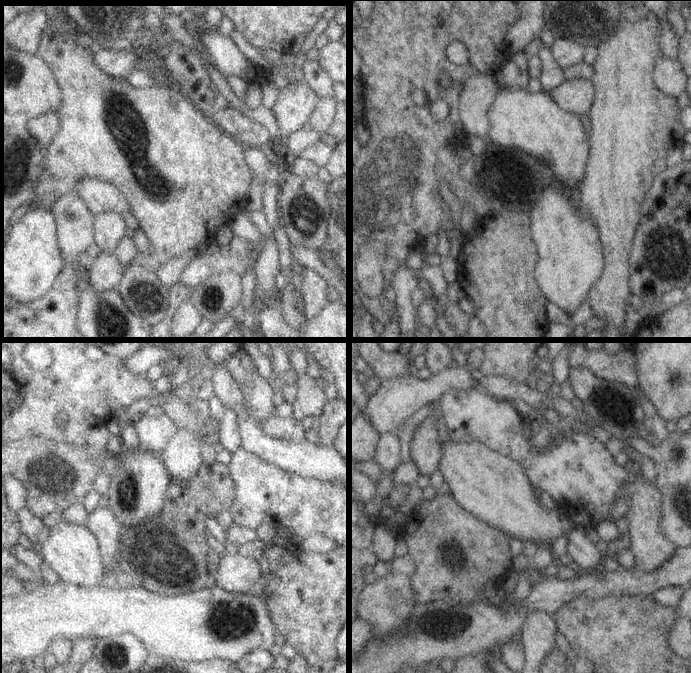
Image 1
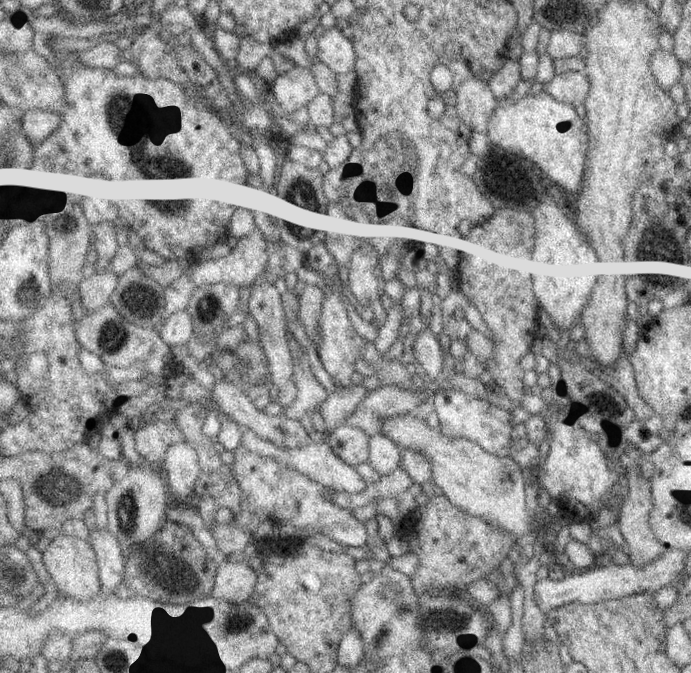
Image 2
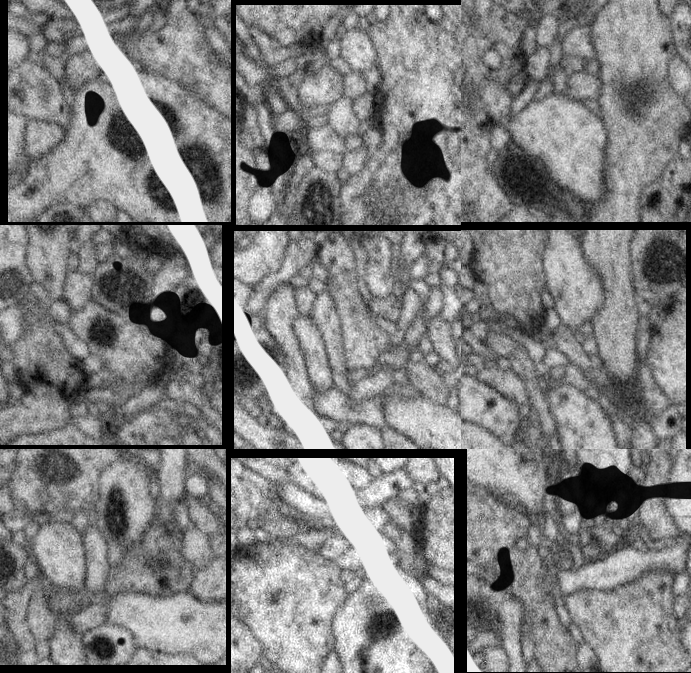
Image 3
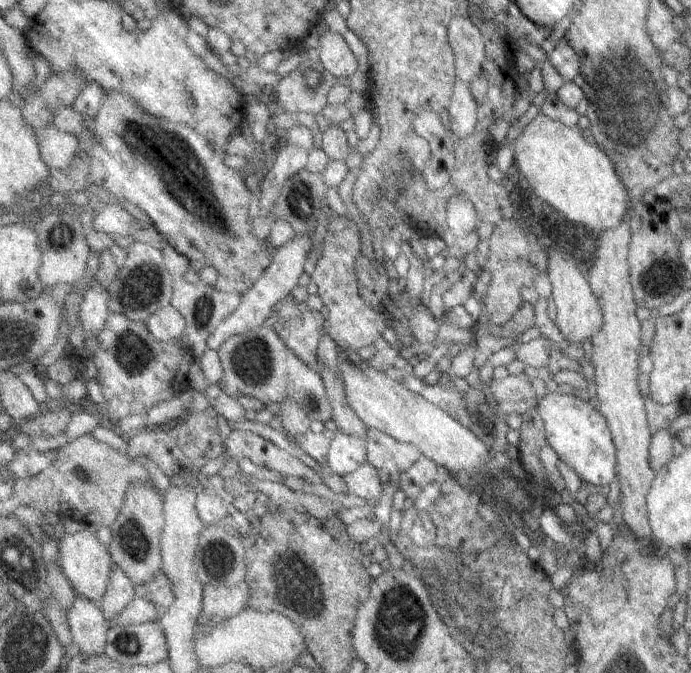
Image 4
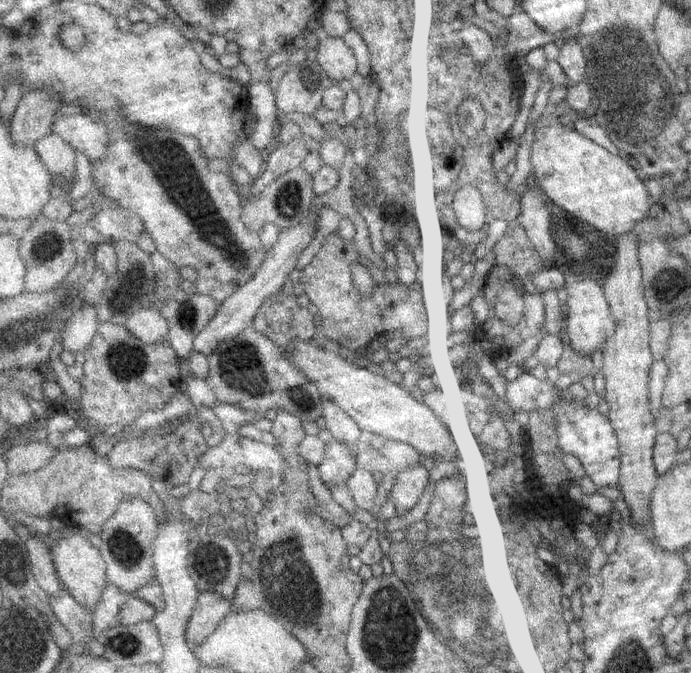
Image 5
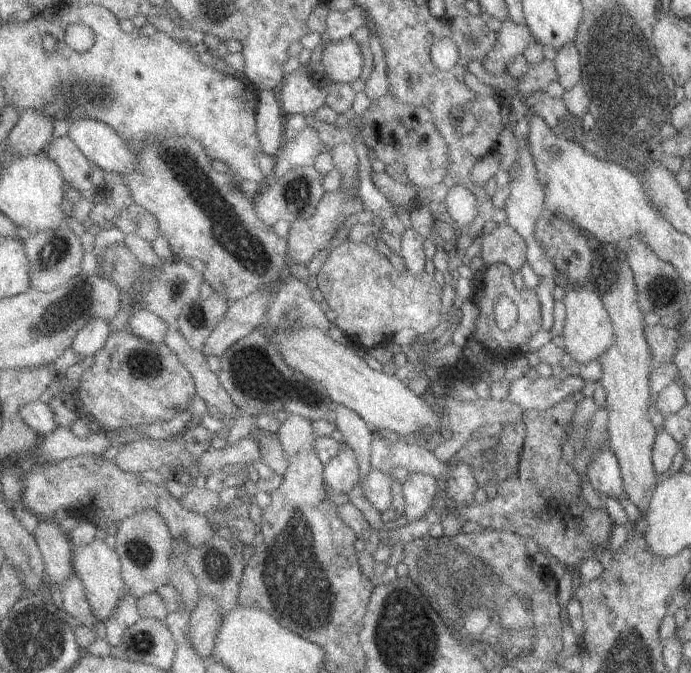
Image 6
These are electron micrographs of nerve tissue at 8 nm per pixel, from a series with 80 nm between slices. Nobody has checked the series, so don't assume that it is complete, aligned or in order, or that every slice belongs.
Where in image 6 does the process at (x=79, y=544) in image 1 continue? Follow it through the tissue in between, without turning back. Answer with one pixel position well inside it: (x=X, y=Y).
(x=99, y=566)

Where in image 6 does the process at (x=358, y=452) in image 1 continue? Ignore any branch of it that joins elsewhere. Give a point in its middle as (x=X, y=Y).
(x=342, y=475)

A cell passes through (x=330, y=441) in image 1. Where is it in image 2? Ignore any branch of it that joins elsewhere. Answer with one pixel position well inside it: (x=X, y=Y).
(x=341, y=405)

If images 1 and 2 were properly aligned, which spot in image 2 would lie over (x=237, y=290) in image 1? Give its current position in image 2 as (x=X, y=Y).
(x=232, y=292)

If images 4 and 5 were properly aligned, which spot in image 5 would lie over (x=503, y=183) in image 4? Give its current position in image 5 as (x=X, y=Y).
(x=511, y=182)

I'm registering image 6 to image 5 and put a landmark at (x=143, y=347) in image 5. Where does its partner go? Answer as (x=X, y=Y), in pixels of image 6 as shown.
(x=155, y=345)

